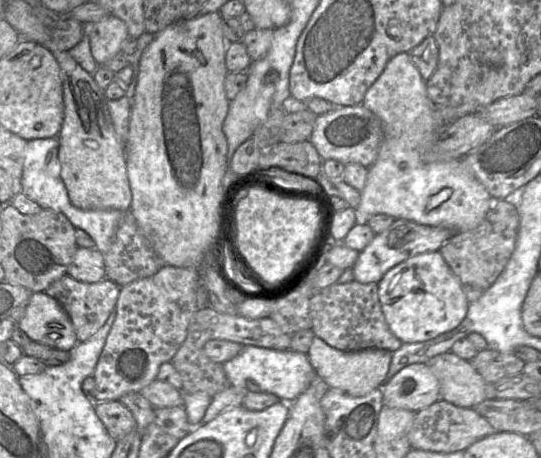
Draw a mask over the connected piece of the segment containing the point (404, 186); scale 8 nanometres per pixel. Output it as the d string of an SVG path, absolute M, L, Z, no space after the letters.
M408 52L399 53L387 62L381 75L366 91L361 104L380 119L384 135L378 156L368 168L365 186L360 192L360 203L355 209L358 221L367 221L375 214L387 214L421 225L451 228L455 233L476 228L492 207L494 199L461 159L434 163L426 163L421 159L421 149L441 129L441 109L437 109L430 101L426 80L411 61Z

